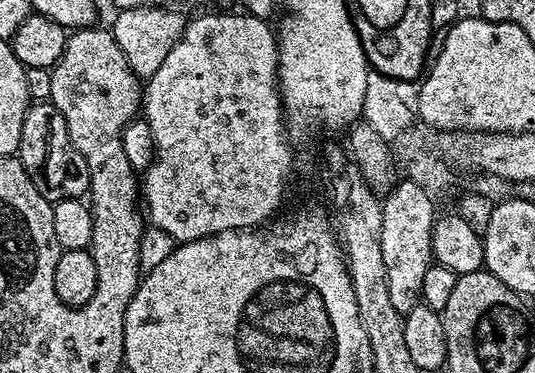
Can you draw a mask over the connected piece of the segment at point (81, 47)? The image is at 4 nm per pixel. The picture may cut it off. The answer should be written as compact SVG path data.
M108 27L79 28L68 33L65 49L51 70L51 99L61 92L59 108L81 108L81 120L97 120L97 132L125 128L143 104L143 84L133 73Z

